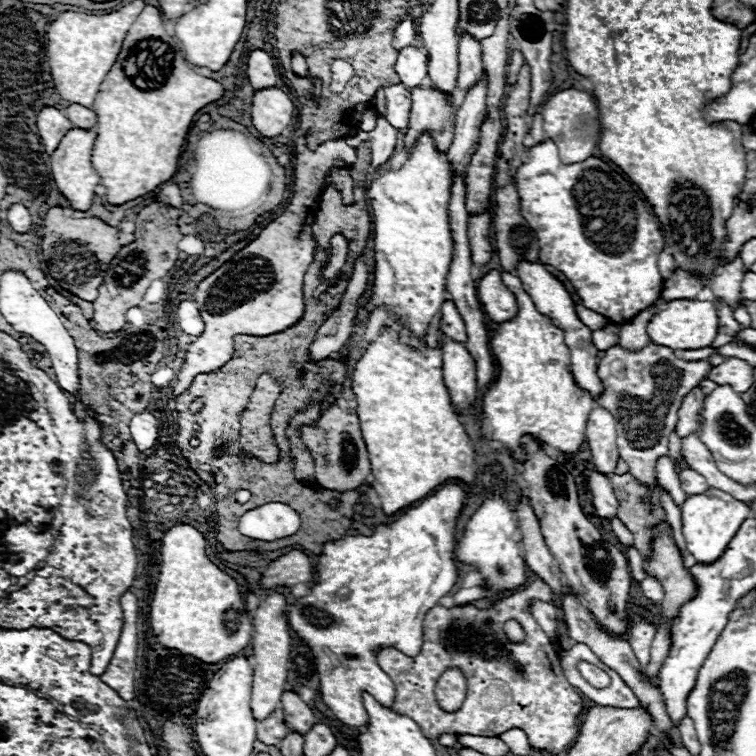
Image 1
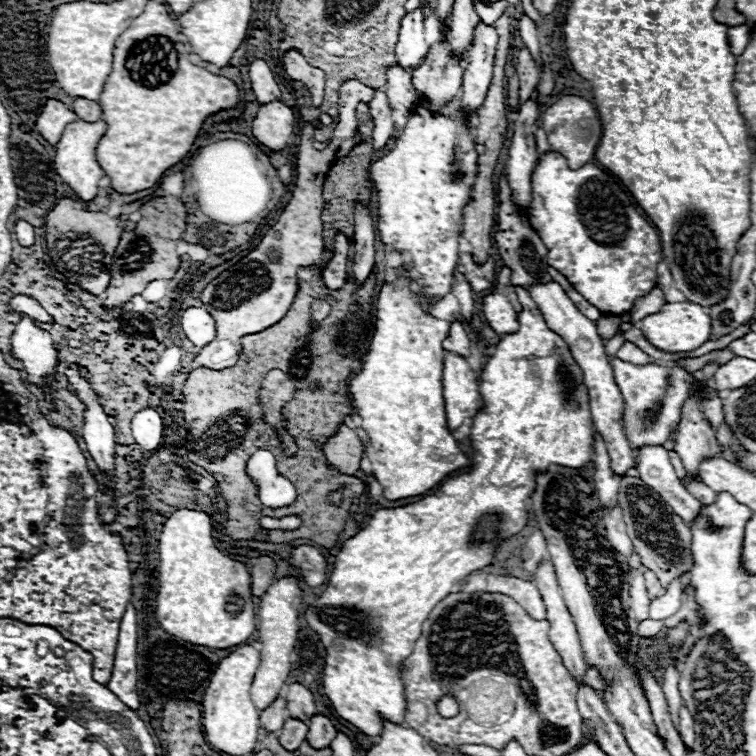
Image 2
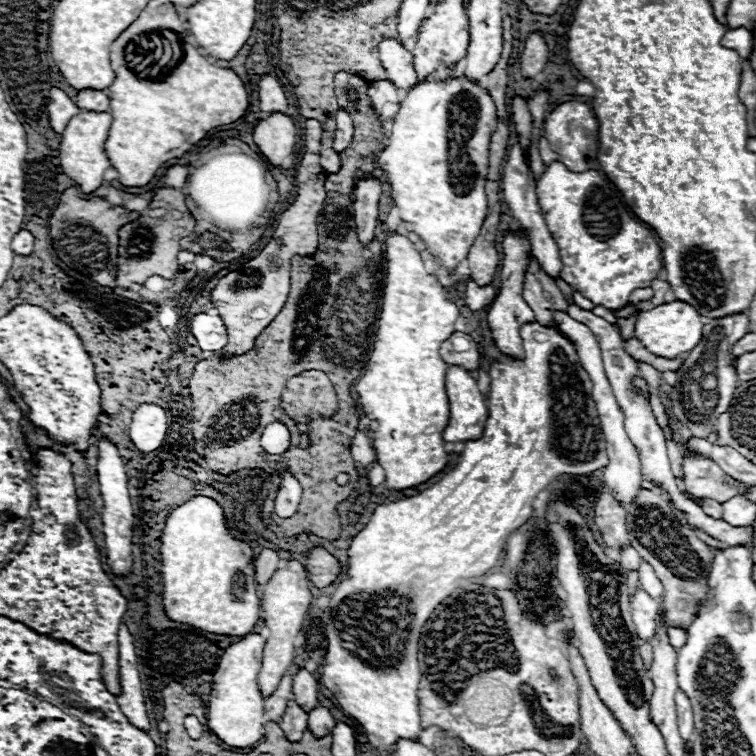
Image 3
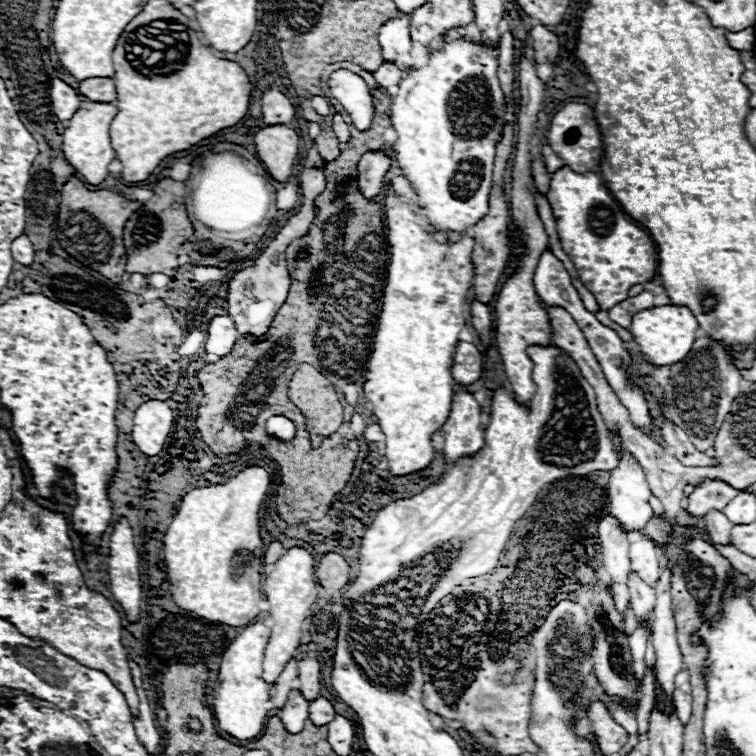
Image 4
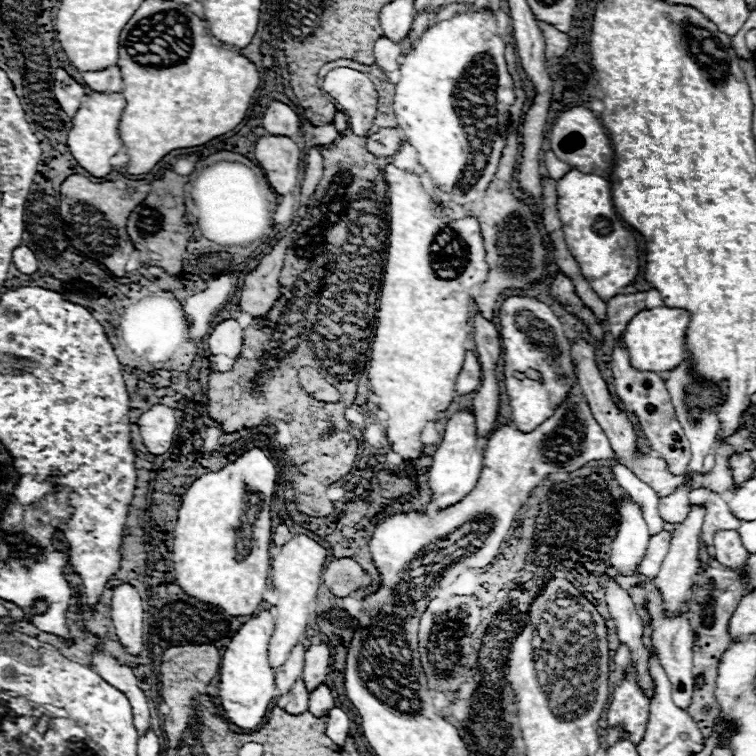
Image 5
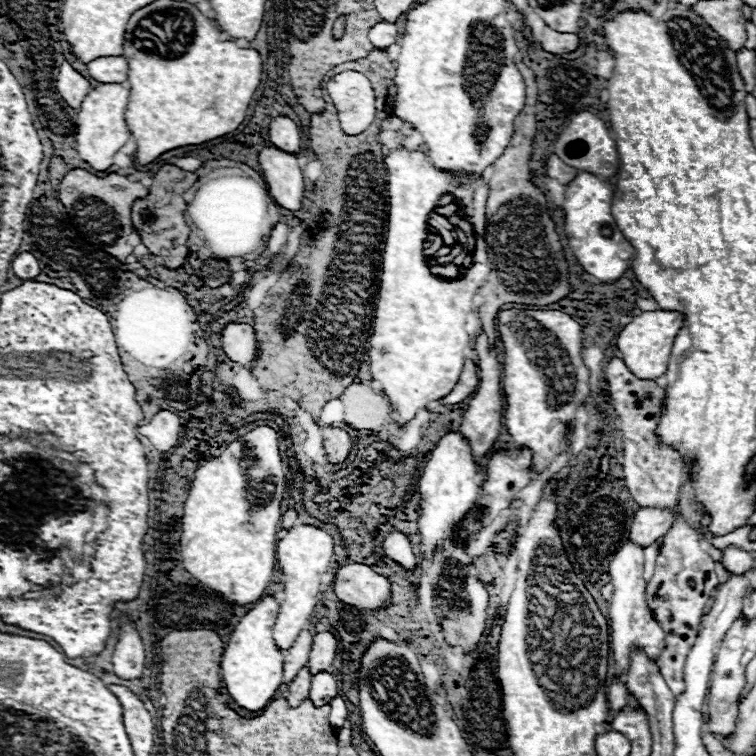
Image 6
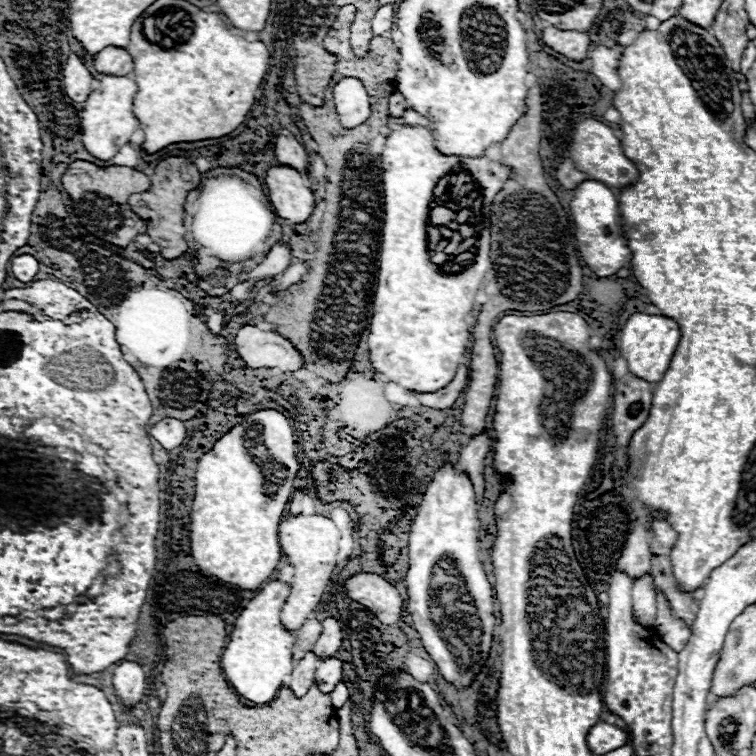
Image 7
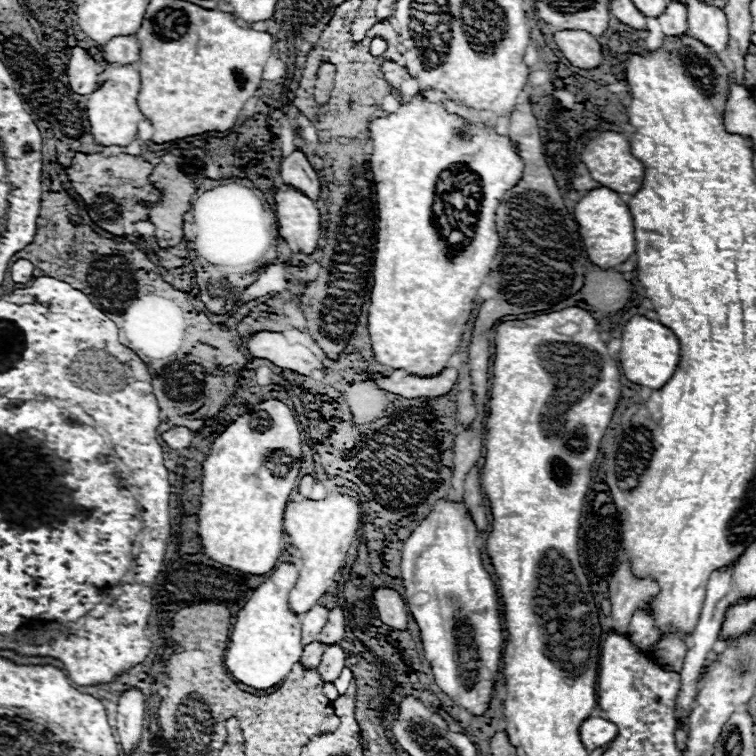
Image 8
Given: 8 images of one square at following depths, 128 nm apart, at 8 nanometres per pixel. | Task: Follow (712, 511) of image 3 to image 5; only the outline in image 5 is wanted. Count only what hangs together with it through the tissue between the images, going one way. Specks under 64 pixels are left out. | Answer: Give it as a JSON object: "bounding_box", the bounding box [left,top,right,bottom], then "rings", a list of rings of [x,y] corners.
{"bounding_box":[714,530,748,570],"rings":[[[720,530],[714,534],[714,552],[716,560],[720,564],[732,568],[732,570],[742,570],[748,560],[748,550],[740,542],[740,534],[736,530]]]}

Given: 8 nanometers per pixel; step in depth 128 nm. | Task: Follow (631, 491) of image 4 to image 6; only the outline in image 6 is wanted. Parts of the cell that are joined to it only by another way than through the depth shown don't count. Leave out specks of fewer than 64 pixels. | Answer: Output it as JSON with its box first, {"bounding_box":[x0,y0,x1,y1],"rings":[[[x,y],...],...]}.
{"bounding_box":[608,542,666,678],"rings":[[[624,542],[618,548],[618,552],[612,556],[608,572],[610,572],[610,582],[614,584],[614,594],[608,600],[608,604],[610,604],[610,648],[612,648],[616,668],[626,678],[628,668],[630,668],[632,646],[638,644],[656,662],[658,656],[662,654],[662,650],[666,648],[666,634],[658,626],[658,622],[654,620],[654,616],[652,616],[652,612],[646,604],[646,596],[644,596],[646,586],[644,586],[644,580],[642,580],[644,550],[640,546]]]}

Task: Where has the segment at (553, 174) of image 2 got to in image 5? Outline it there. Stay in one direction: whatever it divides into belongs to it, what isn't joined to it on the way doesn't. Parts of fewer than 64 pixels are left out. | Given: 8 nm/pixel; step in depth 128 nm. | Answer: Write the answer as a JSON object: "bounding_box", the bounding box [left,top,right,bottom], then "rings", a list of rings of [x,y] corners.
{"bounding_box":[556,170,640,300],"rings":[[[570,170],[564,178],[560,178],[556,182],[556,192],[558,192],[558,214],[562,220],[564,238],[566,238],[568,250],[572,252],[574,260],[580,264],[582,276],[586,280],[590,280],[590,286],[594,288],[594,292],[600,294],[602,300],[614,298],[620,288],[632,284],[632,280],[638,276],[638,272],[640,272],[640,254],[638,254],[640,246],[638,246],[636,236],[624,226],[624,222],[620,220],[620,216],[614,210],[610,182],[604,180],[602,176],[596,176],[596,174],[582,174],[578,170]]]}

